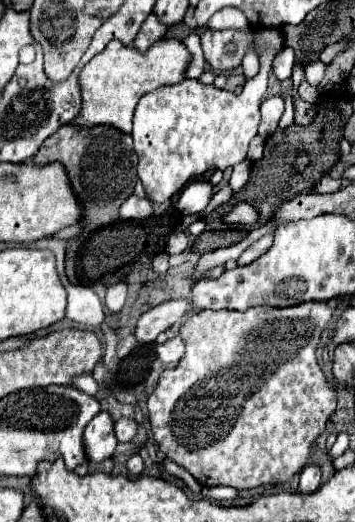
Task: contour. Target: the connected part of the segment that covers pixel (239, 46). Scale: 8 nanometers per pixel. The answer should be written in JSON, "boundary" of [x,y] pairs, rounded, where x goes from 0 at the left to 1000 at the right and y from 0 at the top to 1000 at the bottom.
{"boundary":[[[580,56],[563,67],[563,79],[569,79],[575,113],[597,132],[608,132],[608,136],[654,136],[682,121],[687,102],[710,86],[710,59],[603,59],[603,56]]]}

